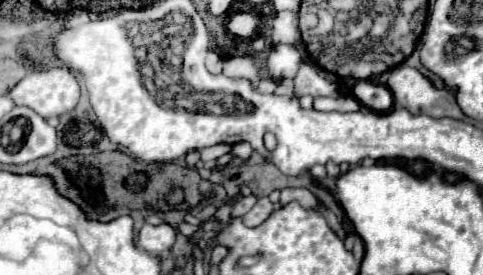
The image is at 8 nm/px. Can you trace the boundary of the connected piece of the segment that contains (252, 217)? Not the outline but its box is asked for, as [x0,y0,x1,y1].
[244,196,274,226]

